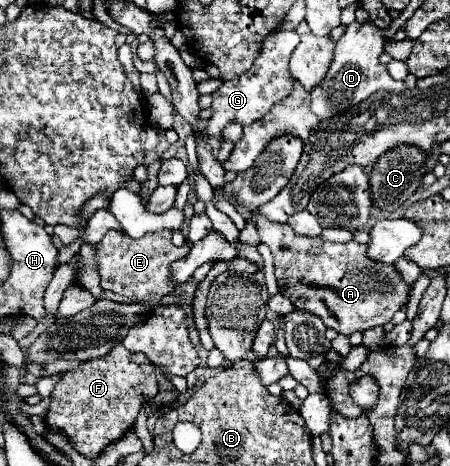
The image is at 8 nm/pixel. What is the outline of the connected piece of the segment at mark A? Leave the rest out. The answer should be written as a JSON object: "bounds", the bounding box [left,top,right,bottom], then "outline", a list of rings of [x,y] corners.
{"bounds":[255,216,409,334],"outline":[[[255,216],[261,242],[265,242],[275,260],[275,276],[281,292],[295,308],[309,310],[325,320],[339,334],[353,334],[373,326],[387,324],[393,314],[409,300],[409,286],[393,266],[381,266],[365,258],[365,246],[357,242],[325,242],[319,236],[299,236],[289,224],[269,222]]]}

